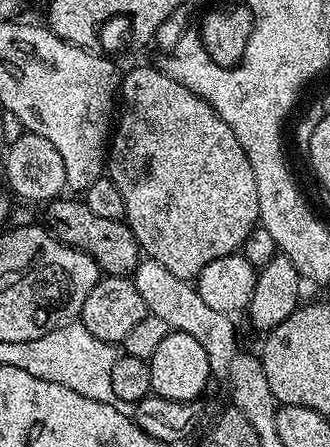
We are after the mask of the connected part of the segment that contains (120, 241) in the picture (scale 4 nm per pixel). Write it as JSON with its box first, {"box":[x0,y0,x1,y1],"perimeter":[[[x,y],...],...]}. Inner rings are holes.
{"box":[43,197,142,276],"perimeter":[[[57,197],[43,208],[45,209],[43,222],[48,230],[66,245],[77,247],[78,250],[94,257],[104,275],[131,276],[140,263],[142,252],[127,222],[124,219],[97,217],[95,213],[90,213],[90,209],[79,198],[66,198]]]}

